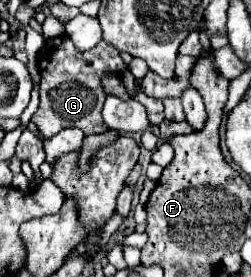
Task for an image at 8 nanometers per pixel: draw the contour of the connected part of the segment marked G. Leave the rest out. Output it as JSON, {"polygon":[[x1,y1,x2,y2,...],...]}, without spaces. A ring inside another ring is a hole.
{"polygon":[[61,35,43,43,37,55,37,65,41,73,41,103,31,121,45,137,53,137,65,127,77,127,85,135,107,131,107,125,101,119,101,109,107,97,101,81,105,75,121,77,121,73,127,69,121,55,113,51,113,47,101,41,91,51,81,53,67,35]]}

